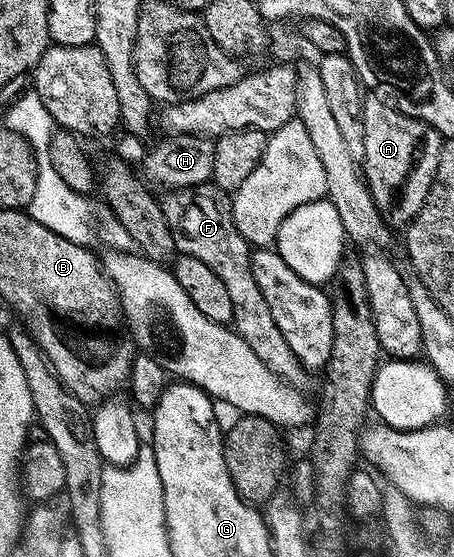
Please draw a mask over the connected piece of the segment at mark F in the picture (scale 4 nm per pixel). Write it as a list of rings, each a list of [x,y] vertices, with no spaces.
[[[209,183],[202,184],[199,188],[167,191],[161,197],[160,203],[164,210],[164,218],[172,230],[175,249],[183,256],[200,258],[200,262],[204,262],[204,266],[208,266],[208,270],[212,270],[212,274],[216,274],[220,278],[220,282],[224,282],[232,301],[234,331],[240,338],[244,338],[244,342],[248,342],[248,346],[252,346],[256,358],[260,358],[260,362],[264,362],[264,366],[268,366],[280,379],[288,382],[294,388],[309,393],[313,375],[309,369],[303,367],[299,359],[292,353],[288,342],[285,342],[284,334],[280,334],[280,326],[276,326],[276,318],[272,318],[272,310],[268,307],[268,301],[264,299],[264,294],[260,294],[260,286],[256,286],[256,278],[252,278],[252,266],[250,265],[252,245],[243,238],[240,230],[236,230],[236,222],[230,209],[231,197],[222,189],[214,187],[213,183]]]

